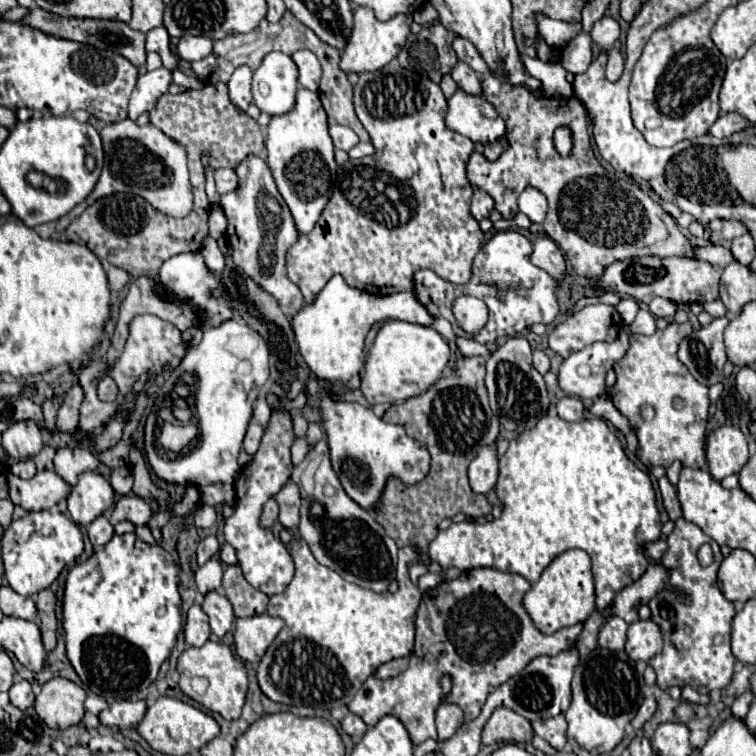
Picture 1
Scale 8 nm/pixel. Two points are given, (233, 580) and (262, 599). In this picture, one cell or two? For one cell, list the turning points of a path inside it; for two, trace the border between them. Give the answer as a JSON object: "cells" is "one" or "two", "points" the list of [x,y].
{"cells":"one","points":[[255,602]]}

